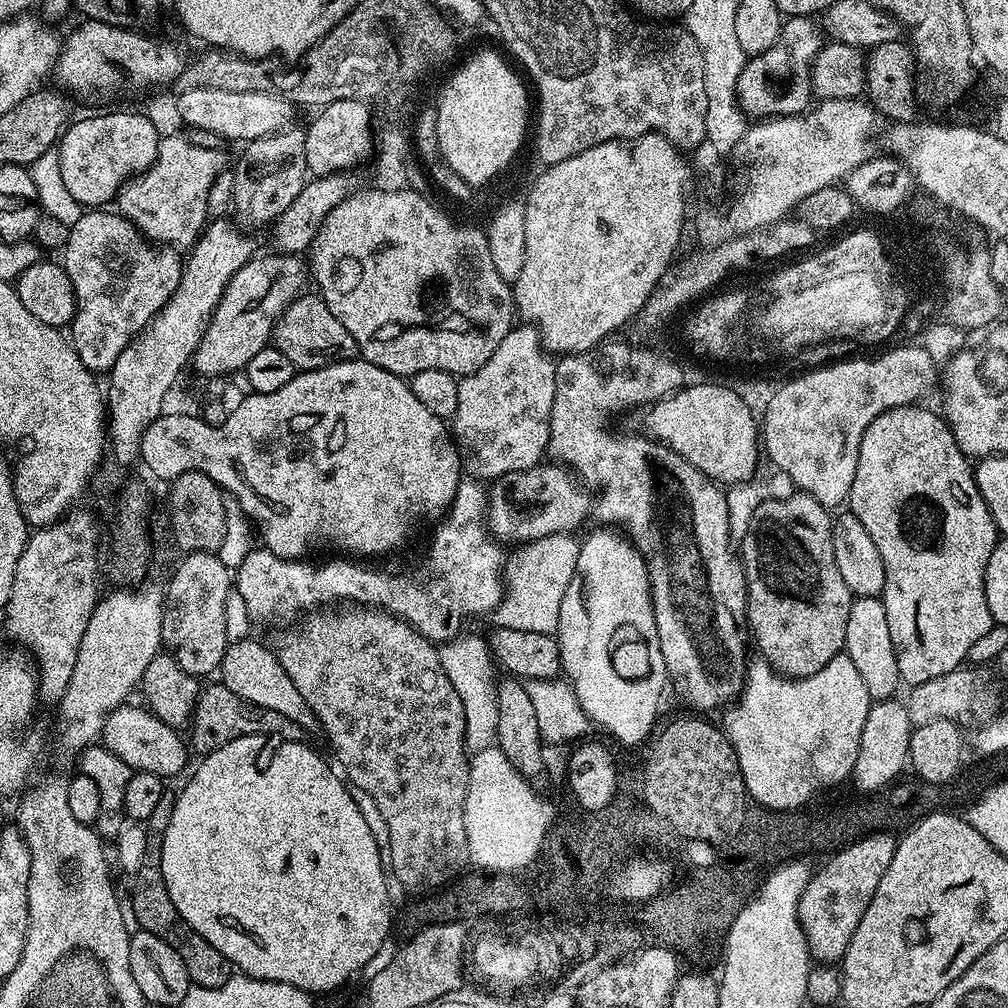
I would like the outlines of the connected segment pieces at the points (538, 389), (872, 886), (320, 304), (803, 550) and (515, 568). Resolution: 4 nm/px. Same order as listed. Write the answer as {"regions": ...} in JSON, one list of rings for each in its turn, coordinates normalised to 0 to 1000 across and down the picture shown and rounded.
{"regions":[[[[520,319],[515,323],[509,323],[504,328],[502,335],[498,335],[498,343],[494,343],[494,347],[490,347],[490,351],[486,351],[486,355],[472,369],[467,369],[465,373],[459,374],[454,380],[454,403],[452,404],[452,412],[447,414],[446,425],[450,430],[450,436],[459,451],[462,453],[462,464],[464,464],[469,473],[475,474],[480,478],[495,476],[496,473],[506,470],[507,468],[521,468],[527,464],[531,464],[533,460],[541,455],[544,445],[544,420],[546,419],[546,411],[550,403],[550,387],[552,386],[552,362],[549,354],[542,348],[537,336],[536,330],[527,320]]],[[[867,825],[826,844],[822,848],[826,849],[813,862],[811,860],[807,864],[790,903],[807,953],[836,953],[843,931],[847,931],[847,923],[851,923],[851,915],[855,915],[855,907],[859,907],[859,899],[863,899],[867,883],[871,883],[871,875],[875,875],[875,867],[879,867],[883,851],[887,851],[890,836],[888,828]]],[[[299,292],[284,303],[282,311],[274,316],[272,341],[280,347],[280,351],[284,351],[284,355],[288,355],[295,367],[321,365],[334,357],[350,356],[355,349],[347,327],[331,315],[325,301],[316,293]]],[[[790,486],[787,489],[787,492],[774,492],[771,496],[759,494],[748,506],[743,520],[745,527],[736,537],[737,555],[750,556],[750,564],[747,567],[745,564],[742,577],[740,619],[745,634],[747,631],[754,642],[753,650],[779,673],[812,669],[815,661],[838,646],[839,619],[847,594],[827,554],[826,513],[822,505],[816,504],[800,488]]],[[[555,528],[554,530],[546,530],[542,534],[526,536],[517,543],[520,545],[509,556],[507,553],[503,557],[500,591],[490,605],[490,612],[492,611],[493,615],[491,618],[493,620],[510,625],[526,625],[534,629],[551,628],[556,606],[558,605],[558,593],[569,573],[571,563],[573,562],[573,554],[575,553],[576,537],[574,535],[570,536],[571,534],[570,531]]]]}

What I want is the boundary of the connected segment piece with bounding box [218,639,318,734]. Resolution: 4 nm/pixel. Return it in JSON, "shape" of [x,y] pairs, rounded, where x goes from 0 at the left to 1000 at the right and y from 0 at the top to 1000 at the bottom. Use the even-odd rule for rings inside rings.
{"shape":[[[234,635],[227,638],[226,644],[216,664],[217,678],[224,681],[236,692],[248,696],[252,700],[264,700],[264,704],[273,704],[276,708],[284,708],[292,716],[302,722],[303,727],[314,725],[313,709],[304,700],[304,692],[296,688],[296,681],[288,677],[288,669],[280,665],[280,657],[274,652],[273,646],[254,635]]]}

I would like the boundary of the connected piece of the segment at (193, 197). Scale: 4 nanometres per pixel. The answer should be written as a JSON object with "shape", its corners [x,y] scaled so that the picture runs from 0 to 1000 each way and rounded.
{"shape":[[[186,134],[166,135],[159,141],[159,152],[145,170],[138,172],[119,188],[118,213],[130,218],[144,235],[167,244],[189,244],[194,241],[199,223],[187,222],[187,206],[205,199],[208,185],[223,170],[219,148],[201,148],[188,142]]]}

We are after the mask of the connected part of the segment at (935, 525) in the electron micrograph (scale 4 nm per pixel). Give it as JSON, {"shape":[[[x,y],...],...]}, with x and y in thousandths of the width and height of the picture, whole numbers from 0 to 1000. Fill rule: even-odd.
{"shape":[[[912,400],[887,403],[875,411],[855,431],[855,442],[851,450],[851,466],[847,466],[847,478],[843,482],[840,503],[849,511],[851,518],[863,526],[863,534],[867,534],[867,542],[871,542],[871,550],[875,550],[875,558],[879,562],[879,577],[875,594],[878,601],[879,615],[882,618],[882,629],[886,633],[886,643],[893,659],[894,672],[899,673],[902,680],[915,678],[920,672],[937,670],[941,664],[949,664],[957,658],[960,646],[986,623],[982,609],[982,601],[978,601],[978,585],[976,584],[976,566],[978,558],[982,558],[982,550],[986,546],[990,529],[988,519],[974,494],[968,481],[968,469],[961,453],[953,448],[950,438],[942,432],[939,416],[935,415],[932,408],[916,409]]]}

